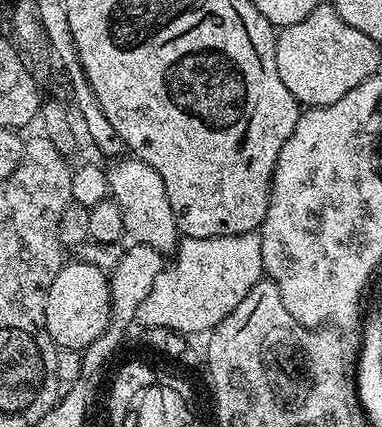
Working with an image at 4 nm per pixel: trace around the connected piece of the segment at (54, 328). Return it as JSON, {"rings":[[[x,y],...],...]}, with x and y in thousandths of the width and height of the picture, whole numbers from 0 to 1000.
{"rings":[[[178,611],[149,637],[118,703],[118,759],[147,813],[215,824],[275,778],[291,754],[291,665],[283,644],[243,618]]]}

